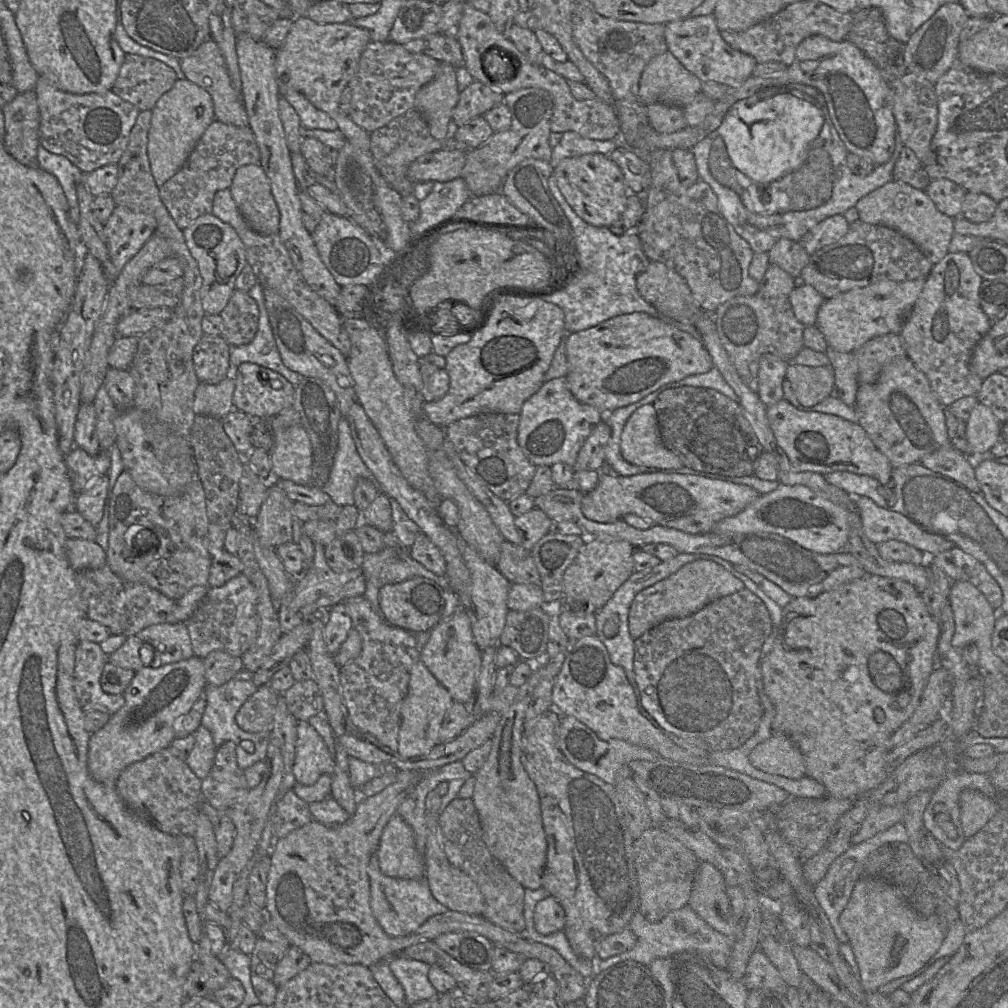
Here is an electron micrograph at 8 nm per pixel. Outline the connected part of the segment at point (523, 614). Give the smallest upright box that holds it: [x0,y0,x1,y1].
[500,608,550,662]

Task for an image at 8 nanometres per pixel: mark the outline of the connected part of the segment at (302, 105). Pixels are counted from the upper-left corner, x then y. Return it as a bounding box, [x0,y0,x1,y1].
[283,91,338,131]

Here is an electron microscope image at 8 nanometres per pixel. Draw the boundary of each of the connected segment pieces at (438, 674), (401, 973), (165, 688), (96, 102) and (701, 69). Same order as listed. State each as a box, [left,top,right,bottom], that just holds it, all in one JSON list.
[[421,610,481,704],[387,954,437,1006],[87,656,206,784],[34,76,140,174],[665,15,757,87]]

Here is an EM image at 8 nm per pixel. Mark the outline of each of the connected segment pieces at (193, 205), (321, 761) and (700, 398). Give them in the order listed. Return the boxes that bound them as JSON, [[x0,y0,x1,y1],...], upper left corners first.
[[159,120,260,230],[293,721,333,785],[653,386,764,477]]

